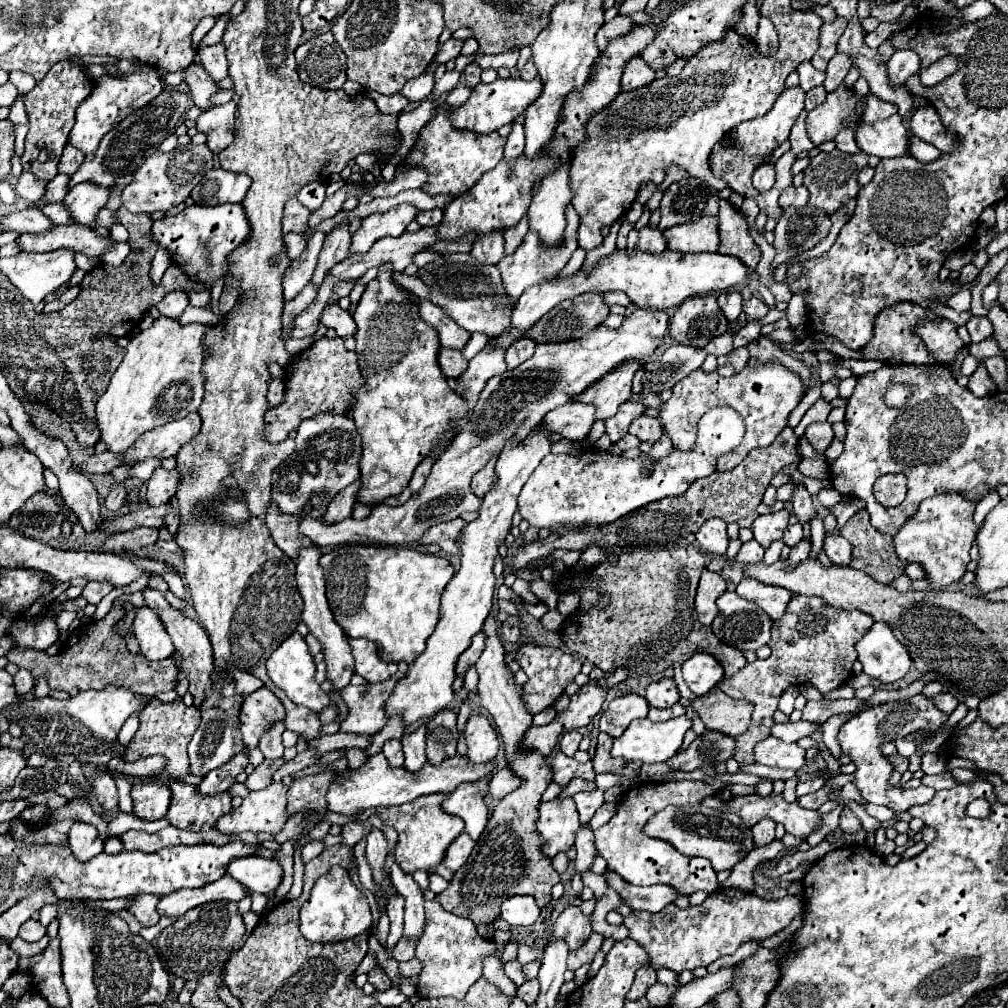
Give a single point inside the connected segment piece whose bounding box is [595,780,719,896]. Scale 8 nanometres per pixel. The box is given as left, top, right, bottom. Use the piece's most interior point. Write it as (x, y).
(639, 860)

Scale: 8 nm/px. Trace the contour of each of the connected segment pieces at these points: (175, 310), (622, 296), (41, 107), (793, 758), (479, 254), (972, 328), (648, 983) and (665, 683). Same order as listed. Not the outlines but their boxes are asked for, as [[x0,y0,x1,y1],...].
[[157,290,189,318],[601,292,631,306],[21,60,95,182],[755,736,805,770],[471,232,505,264],[967,316,993,342],[627,966,657,1000],[645,678,679,708]]

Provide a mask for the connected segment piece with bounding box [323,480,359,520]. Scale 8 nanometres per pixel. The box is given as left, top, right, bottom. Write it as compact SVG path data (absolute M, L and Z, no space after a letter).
M355 480L351 486L347 486L343 492L339 492L331 500L331 504L329 504L329 508L327 508L323 518L325 520L345 520L345 518L349 518L353 506L355 506L357 490L359 490L359 480Z

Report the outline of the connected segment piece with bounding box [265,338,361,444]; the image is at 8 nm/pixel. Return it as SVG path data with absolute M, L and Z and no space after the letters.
M321 338L307 350L293 356L293 362L285 368L285 398L279 406L269 408L265 416L265 436L271 444L277 444L297 430L301 420L307 420L319 412L343 414L351 402L351 392L361 386L361 372L357 366L357 354L349 352L341 338Z

